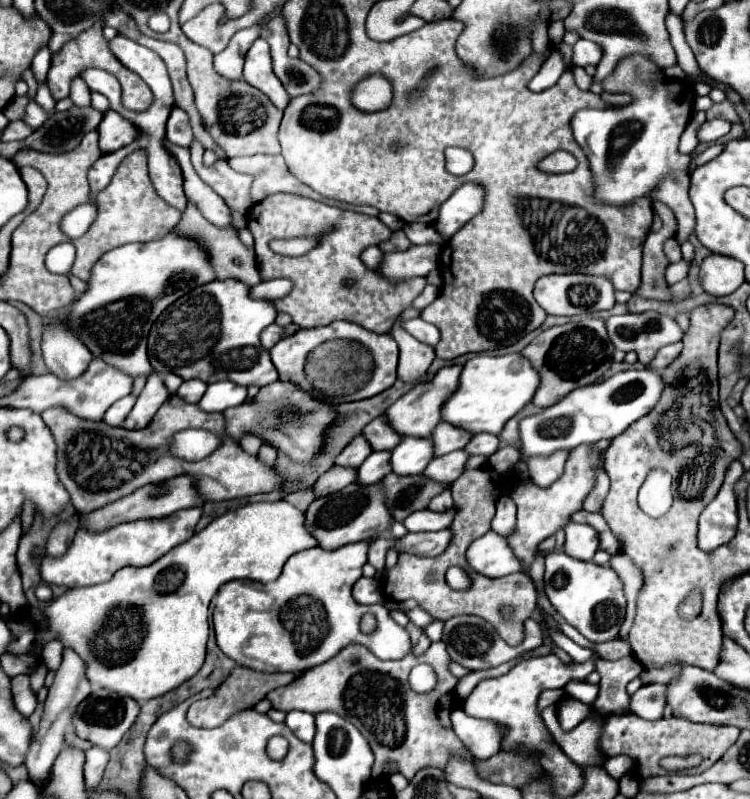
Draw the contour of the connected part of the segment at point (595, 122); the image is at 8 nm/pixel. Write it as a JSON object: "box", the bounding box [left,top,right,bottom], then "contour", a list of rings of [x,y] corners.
{"box":[570,56,694,244],"contour":[[[642,56],[624,58],[602,86],[606,92],[632,94],[634,104],[610,110],[578,110],[570,126],[594,174],[594,198],[614,208],[628,208],[640,198],[666,204],[676,216],[676,239],[682,244],[694,232],[694,208],[688,200],[688,166],[692,156],[682,154],[678,142],[692,116],[694,90],[668,88],[666,82],[654,84],[652,76],[656,72],[658,68]]]}

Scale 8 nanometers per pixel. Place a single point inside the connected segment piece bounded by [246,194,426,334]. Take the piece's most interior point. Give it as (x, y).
(331, 283)

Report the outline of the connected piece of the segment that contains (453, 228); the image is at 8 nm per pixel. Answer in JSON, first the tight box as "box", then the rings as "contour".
{"box":[434,184,484,238],"contour":[[[478,184],[460,186],[440,208],[440,216],[434,224],[436,232],[442,238],[450,238],[456,234],[474,214],[482,210],[484,190]]]}

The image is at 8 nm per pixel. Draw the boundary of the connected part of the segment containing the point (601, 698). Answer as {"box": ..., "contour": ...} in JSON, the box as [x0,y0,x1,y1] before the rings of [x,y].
{"box":[594,656,642,714],"contour":[[[626,656],[614,662],[596,660],[596,672],[600,674],[600,694],[594,702],[594,708],[598,714],[622,714],[628,712],[630,696],[626,692],[626,684],[640,676],[642,664],[634,656]]]}

